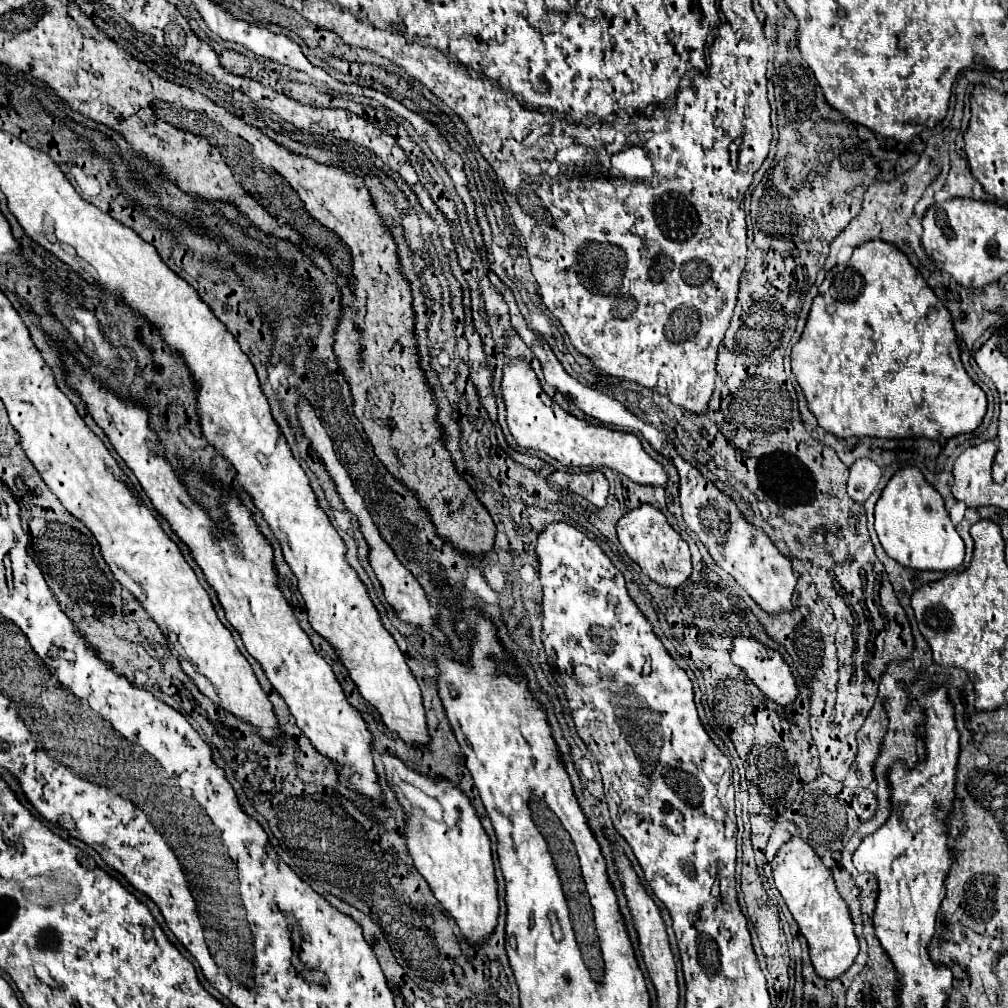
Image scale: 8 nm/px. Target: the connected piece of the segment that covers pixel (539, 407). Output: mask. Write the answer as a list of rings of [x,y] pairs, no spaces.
[[[510,362],[504,366],[504,378],[502,378],[502,392],[506,400],[506,412],[508,412],[508,428],[518,442],[520,448],[534,448],[540,450],[552,458],[556,458],[564,466],[572,468],[612,468],[624,476],[628,476],[636,484],[646,486],[666,486],[668,474],[660,462],[650,458],[646,450],[642,448],[640,440],[634,434],[618,432],[612,428],[606,428],[602,424],[590,424],[586,420],[580,420],[560,408],[540,386],[534,370],[528,362]]]

